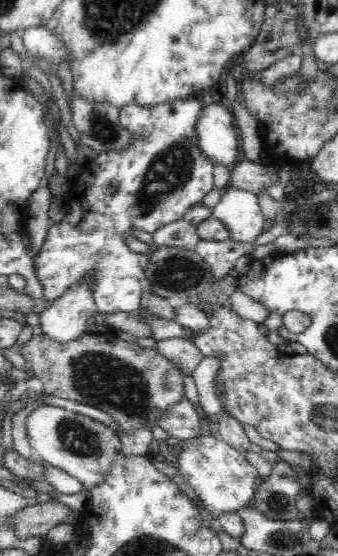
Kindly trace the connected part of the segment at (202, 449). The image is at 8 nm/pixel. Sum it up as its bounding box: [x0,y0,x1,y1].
[175,436,259,519]

